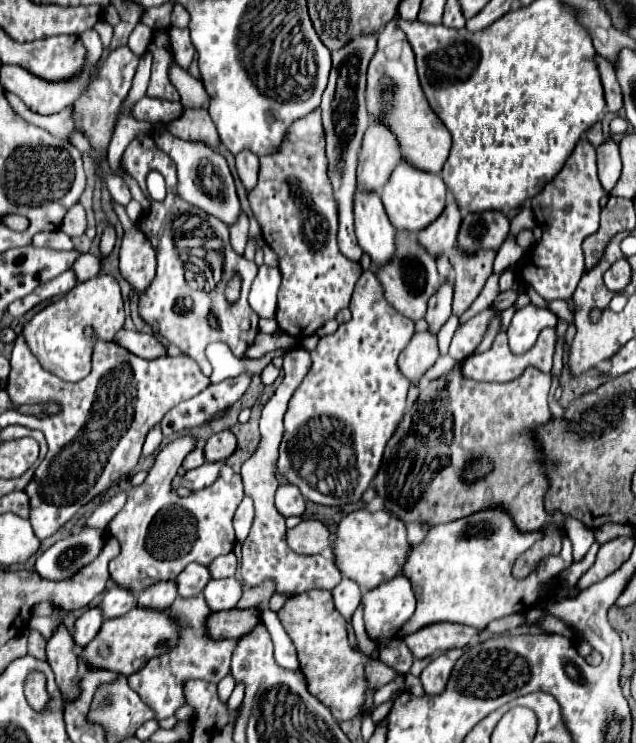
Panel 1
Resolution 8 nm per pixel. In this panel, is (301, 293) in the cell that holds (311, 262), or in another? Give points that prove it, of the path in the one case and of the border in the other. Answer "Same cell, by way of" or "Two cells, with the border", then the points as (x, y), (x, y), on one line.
Same cell, by way of (308, 278)

